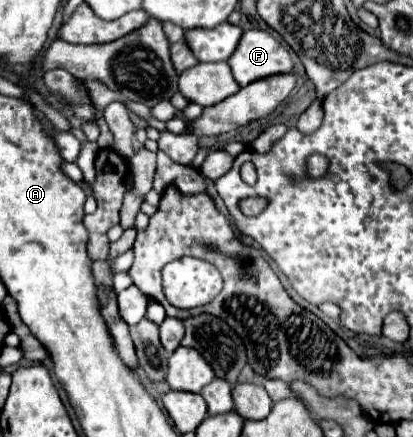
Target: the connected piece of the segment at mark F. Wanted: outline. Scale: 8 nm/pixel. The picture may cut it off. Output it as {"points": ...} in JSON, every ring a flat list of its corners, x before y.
{"points":[[260,29,244,31,238,49,228,59,228,63,240,87,246,87,248,83,270,75,292,71,289,47]]}

